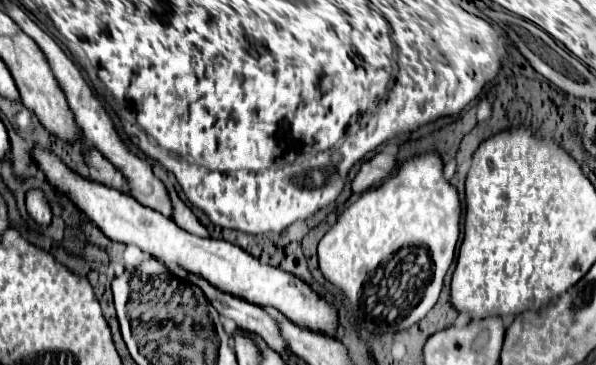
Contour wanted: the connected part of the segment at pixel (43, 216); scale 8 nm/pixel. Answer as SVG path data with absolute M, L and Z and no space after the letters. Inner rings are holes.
M29 190L27 192L27 210L31 218L39 224L49 224L51 222L51 206L43 194L43 190Z

